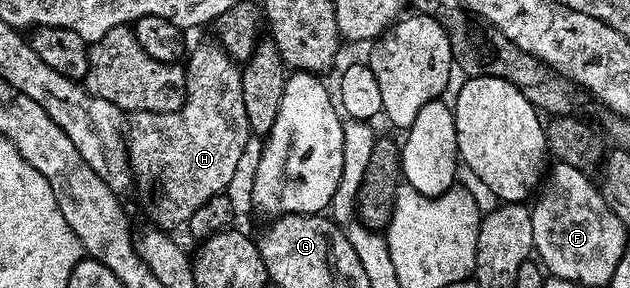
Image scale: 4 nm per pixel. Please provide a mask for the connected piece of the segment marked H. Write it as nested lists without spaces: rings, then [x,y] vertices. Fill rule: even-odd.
[[[218,43],[199,44],[186,57],[185,75],[187,78],[187,98],[183,105],[172,112],[133,112],[126,117],[125,139],[127,142],[127,157],[131,163],[131,174],[133,177],[134,191],[139,191],[139,200],[143,203],[143,208],[147,211],[147,216],[151,219],[150,223],[160,230],[172,230],[171,228],[182,229],[189,218],[193,218],[193,210],[197,206],[205,206],[209,198],[222,196],[228,191],[227,187],[235,180],[235,175],[239,172],[239,163],[243,160],[243,155],[247,152],[247,143],[253,140],[253,133],[249,126],[249,118],[245,118],[245,98],[241,98],[241,68],[236,61],[232,60],[231,55]]]

